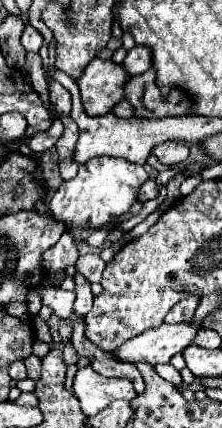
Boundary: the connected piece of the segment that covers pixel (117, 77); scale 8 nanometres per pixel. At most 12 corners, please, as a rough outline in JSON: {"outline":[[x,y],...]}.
{"outline":[[91,59],[75,81],[87,115],[101,117],[123,99],[127,73]]}

